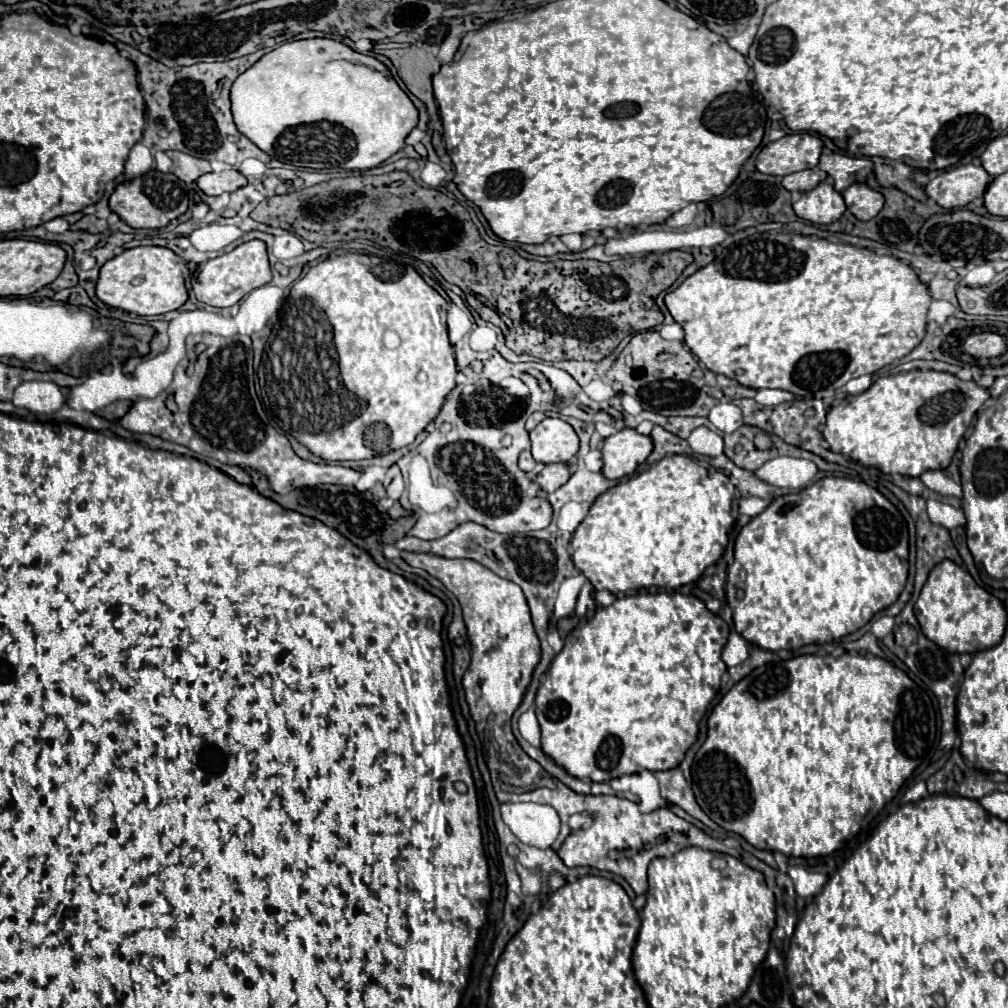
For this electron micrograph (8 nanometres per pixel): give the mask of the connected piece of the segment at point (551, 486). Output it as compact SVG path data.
M548 464L548 466L544 466L542 472L536 474L536 484L546 492L554 492L562 484L566 484L568 478L570 478L568 464Z

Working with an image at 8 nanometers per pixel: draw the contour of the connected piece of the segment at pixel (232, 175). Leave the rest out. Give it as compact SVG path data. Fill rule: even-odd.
M228 168L228 170L222 170L222 172L208 172L208 174L202 174L198 180L196 180L198 188L208 194L208 196L220 196L224 192L234 192L242 186L246 186L246 178L234 170L234 168Z

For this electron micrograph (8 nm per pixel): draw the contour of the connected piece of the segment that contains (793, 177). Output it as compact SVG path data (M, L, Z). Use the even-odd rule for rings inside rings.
M808 168L808 170L800 170L784 176L782 186L790 192L806 192L824 180L826 180L826 174L820 168Z

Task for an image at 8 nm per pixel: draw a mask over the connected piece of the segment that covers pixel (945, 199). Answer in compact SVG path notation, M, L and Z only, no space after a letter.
M964 164L930 180L926 184L926 194L942 208L964 208L984 194L990 180L992 176L980 164Z

